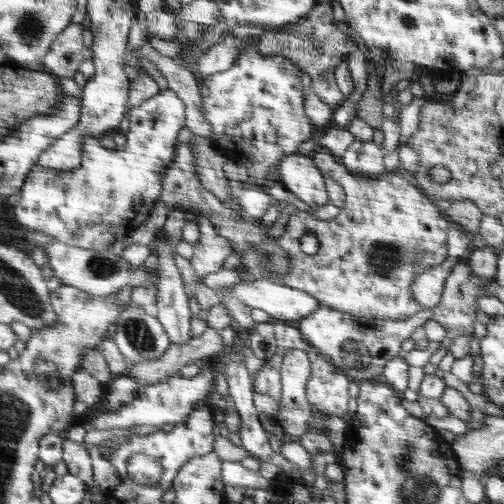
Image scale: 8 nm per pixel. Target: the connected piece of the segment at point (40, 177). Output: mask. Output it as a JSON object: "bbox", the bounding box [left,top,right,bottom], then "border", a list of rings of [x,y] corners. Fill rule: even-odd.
{"bbox":[8,89,185,250],"border":[[[165,89],[160,91],[156,96],[149,98],[148,101],[144,102],[142,105],[132,107],[130,109],[130,127],[126,133],[126,144],[121,148],[118,148],[116,154],[110,154],[104,162],[98,162],[96,160],[96,150],[100,148],[98,146],[99,140],[94,140],[94,137],[82,138],[82,154],[81,154],[81,164],[79,168],[73,170],[64,170],[60,173],[57,173],[54,169],[46,169],[45,167],[35,166],[33,171],[29,174],[29,177],[26,178],[25,185],[21,188],[20,200],[16,202],[16,205],[9,211],[8,215],[10,220],[16,221],[20,226],[27,228],[28,231],[34,232],[35,230],[41,234],[51,235],[56,238],[56,242],[62,242],[68,244],[69,246],[76,246],[77,248],[82,248],[84,250],[110,250],[110,244],[115,243],[116,241],[128,240],[130,236],[148,219],[149,215],[153,211],[153,207],[157,202],[157,199],[161,194],[161,182],[159,172],[169,167],[173,162],[175,156],[175,150],[178,145],[176,137],[178,132],[182,130],[185,126],[185,104],[183,100],[170,89]]]}

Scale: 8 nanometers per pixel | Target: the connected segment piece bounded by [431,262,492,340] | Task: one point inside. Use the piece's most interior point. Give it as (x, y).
(457, 309)

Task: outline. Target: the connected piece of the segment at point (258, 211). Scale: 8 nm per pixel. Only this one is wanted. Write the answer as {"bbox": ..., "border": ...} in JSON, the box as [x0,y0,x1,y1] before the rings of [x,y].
{"bbox":[229,182,273,220],"border":[[[229,182],[230,195],[232,199],[240,204],[240,214],[244,218],[258,220],[273,204],[273,199],[265,192],[264,188],[253,184],[250,188],[241,187],[240,182]]]}

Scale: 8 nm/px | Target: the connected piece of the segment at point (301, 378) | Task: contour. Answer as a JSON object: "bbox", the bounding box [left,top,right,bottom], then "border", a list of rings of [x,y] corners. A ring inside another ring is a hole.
{"bbox":[276,349,314,439],"border":[[[298,349],[288,350],[280,366],[282,401],[276,422],[293,439],[310,430],[314,411],[307,401],[309,393],[311,362],[307,354]]]}

